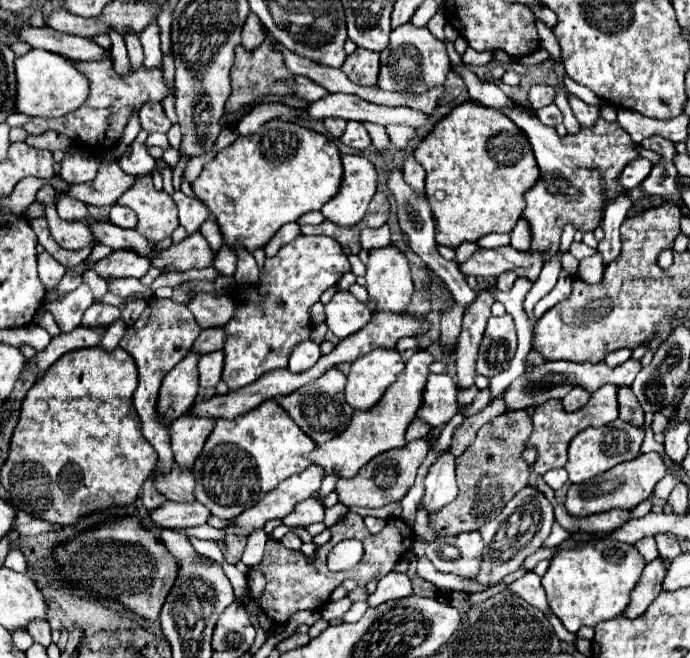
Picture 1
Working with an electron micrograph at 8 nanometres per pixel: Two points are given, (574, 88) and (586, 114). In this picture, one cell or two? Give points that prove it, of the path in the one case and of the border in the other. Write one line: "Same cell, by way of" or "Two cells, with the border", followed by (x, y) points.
Two cells, with the border (571, 95), (579, 97), (582, 101), (584, 101), (584, 103), (587, 103), (588, 105), (596, 105), (596, 107), (600, 108)

